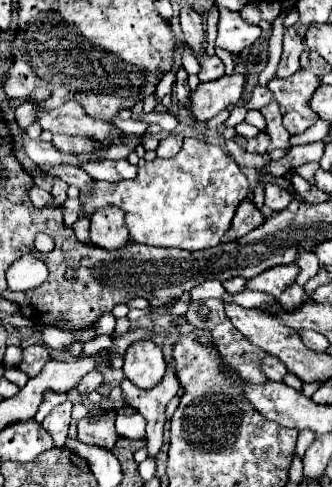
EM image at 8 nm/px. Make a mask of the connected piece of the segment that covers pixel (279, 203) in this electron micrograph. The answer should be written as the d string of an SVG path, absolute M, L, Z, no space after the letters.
M266 184L264 192L266 192L264 206L266 206L268 212L280 212L280 210L284 210L288 206L288 202L292 202L292 196L286 190L282 190L282 188L274 186L274 184Z

